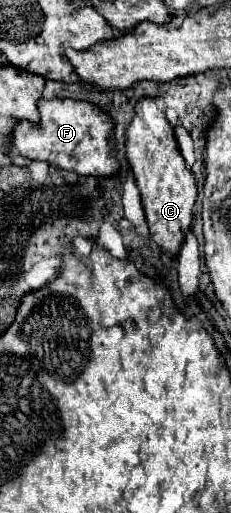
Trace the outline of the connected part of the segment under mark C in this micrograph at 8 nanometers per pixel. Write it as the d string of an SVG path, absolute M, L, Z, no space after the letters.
M141 97L135 105L135 117L127 131L127 161L133 169L137 187L141 191L141 201L145 209L145 219L149 225L151 239L165 249L169 255L177 255L185 233L191 225L191 213L197 199L197 179L193 171L185 165L185 159L175 141L175 133L159 109L153 97Z

